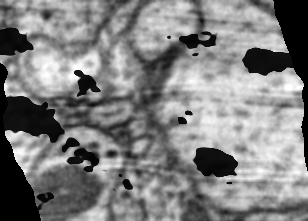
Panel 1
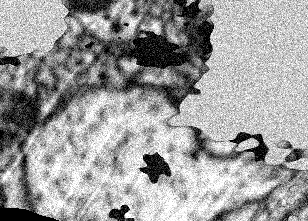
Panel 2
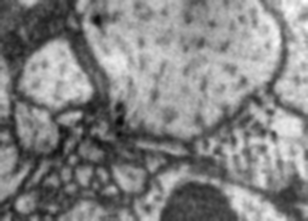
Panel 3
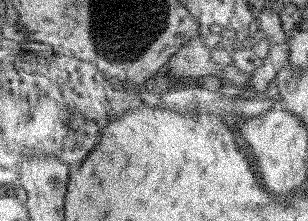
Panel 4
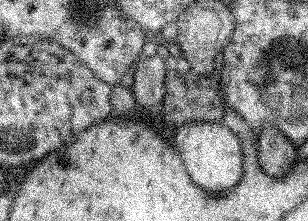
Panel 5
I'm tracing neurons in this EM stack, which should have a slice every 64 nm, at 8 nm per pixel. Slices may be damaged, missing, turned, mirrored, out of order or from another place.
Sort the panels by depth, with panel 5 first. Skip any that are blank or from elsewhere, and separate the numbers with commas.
5, 1, 2, 4, 3

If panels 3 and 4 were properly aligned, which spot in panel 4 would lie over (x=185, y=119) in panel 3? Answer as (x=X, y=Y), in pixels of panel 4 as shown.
(x=144, y=122)

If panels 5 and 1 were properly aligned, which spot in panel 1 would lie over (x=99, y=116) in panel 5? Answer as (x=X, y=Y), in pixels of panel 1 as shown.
(x=164, y=145)

